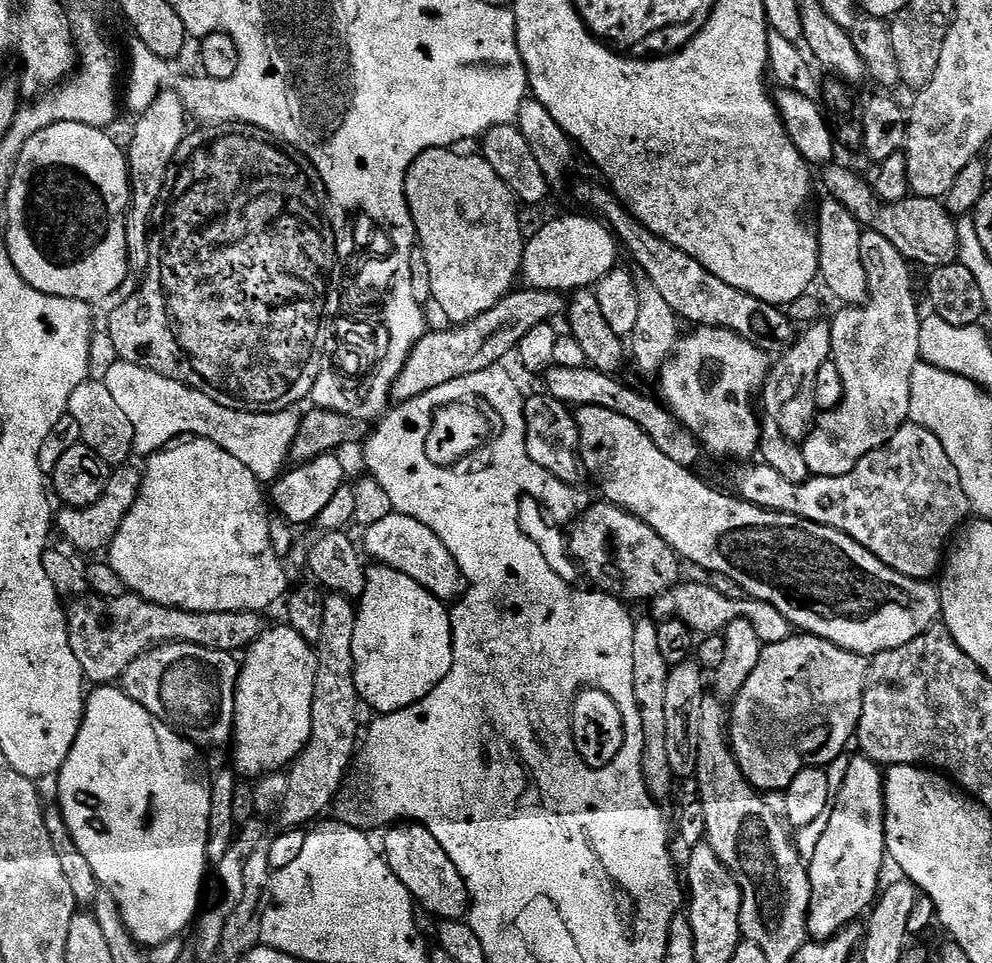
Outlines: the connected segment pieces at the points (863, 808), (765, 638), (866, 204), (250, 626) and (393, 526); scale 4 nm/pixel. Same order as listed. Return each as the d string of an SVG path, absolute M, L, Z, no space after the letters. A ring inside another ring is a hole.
M863 754L848 764L840 789L835 789L834 799L827 813L828 825L820 832L812 848L812 861L807 861L808 881L812 897L808 910L808 934L817 941L829 940L841 928L851 925L859 918L860 912L867 913L876 904L880 886L880 867L886 864L884 846L884 777L881 765L875 764Z
M692 582L677 583L670 590L661 593L657 599L653 601L654 612L657 616L657 621L663 622L666 620L676 619L685 627L691 629L694 634L716 634L719 635L735 620L748 620L750 626L754 629L754 634L758 636L761 645L777 644L787 640L792 634L792 627L784 615L778 610L770 606L768 603L763 603L760 600L751 598L739 598L740 600L732 600L716 589L706 585Z
M848 168L823 169L824 184L829 188L831 199L836 200L850 214L854 214L861 225L870 226L883 238L894 244L905 259L913 265L925 264L928 270L957 263L960 255L960 229L954 216L948 212L939 199L931 200L925 196L912 196L896 203L878 203L869 181L855 176Z
M84 594L67 609L70 650L82 666L84 679L92 686L112 686L123 677L130 662L157 644L197 644L211 652L247 650L266 631L265 617L258 612L186 612L163 608L135 594L113 600Z
M391 514L363 529L364 548L362 552L376 564L385 564L388 568L406 574L432 593L441 602L452 602L461 595L462 577L452 555L441 546L430 529L422 526L414 518Z

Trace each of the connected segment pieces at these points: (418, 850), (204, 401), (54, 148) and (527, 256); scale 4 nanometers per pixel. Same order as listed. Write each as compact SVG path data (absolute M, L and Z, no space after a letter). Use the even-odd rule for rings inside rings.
M400 822L389 827L384 834L382 855L387 860L390 870L408 891L409 897L415 903L417 900L430 915L436 916L437 921L463 921L470 907L468 889L465 888L464 880L456 867L444 853L444 848L438 842L434 842L432 835L421 824Z
M115 363L109 366L102 383L110 398L114 398L118 410L122 410L130 422L132 451L137 457L147 458L169 447L177 438L203 438L242 462L258 481L275 481L285 469L302 417L295 407L284 408L281 412L235 412L226 406L218 406L206 398L206 394L151 372L149 368Z
M58 122L46 130L38 130L22 146L22 152L18 154L16 164L12 168L12 176L8 179L6 191L8 197L4 200L4 216L8 219L8 229L4 232L4 240L8 243L6 255L16 267L16 273L23 278L30 287L38 290L42 294L50 294L58 298L67 300L104 300L107 296L112 296L124 284L124 279L128 276L128 224L126 217L130 212L130 197L132 195L132 185L130 183L130 173L128 170L128 157L120 148L107 136L108 132L103 128L92 128L89 125L80 125L78 122Z
M564 216L542 225L533 236L529 235L524 245L524 260L520 263L523 283L542 292L571 294L591 289L603 276L610 274L618 264L618 240L606 223L593 219Z

